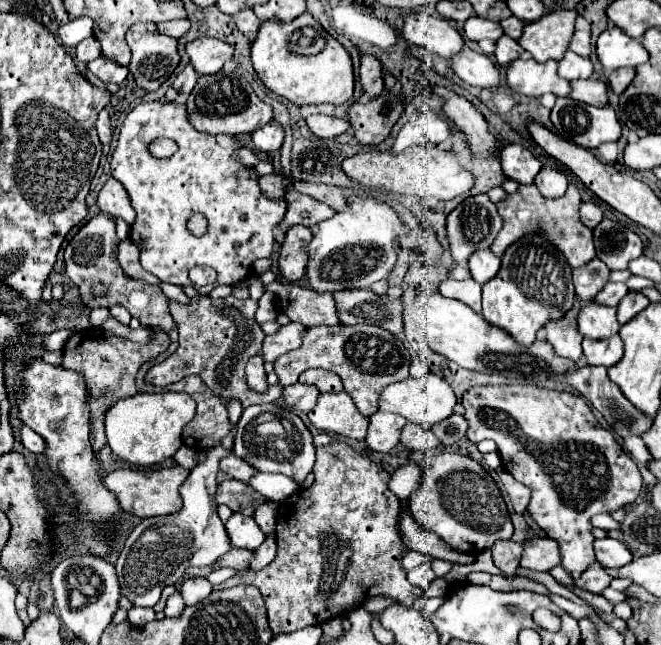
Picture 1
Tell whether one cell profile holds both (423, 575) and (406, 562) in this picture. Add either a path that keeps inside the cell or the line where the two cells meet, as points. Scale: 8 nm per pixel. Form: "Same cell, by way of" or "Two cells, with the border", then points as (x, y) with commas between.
Two cells, with the border (406, 572), (421, 565), (421, 563), (425, 561), (426, 556)

